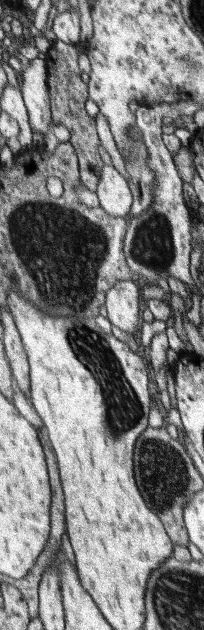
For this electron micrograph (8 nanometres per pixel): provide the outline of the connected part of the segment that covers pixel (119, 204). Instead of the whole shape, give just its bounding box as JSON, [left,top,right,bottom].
[97,166,134,218]

